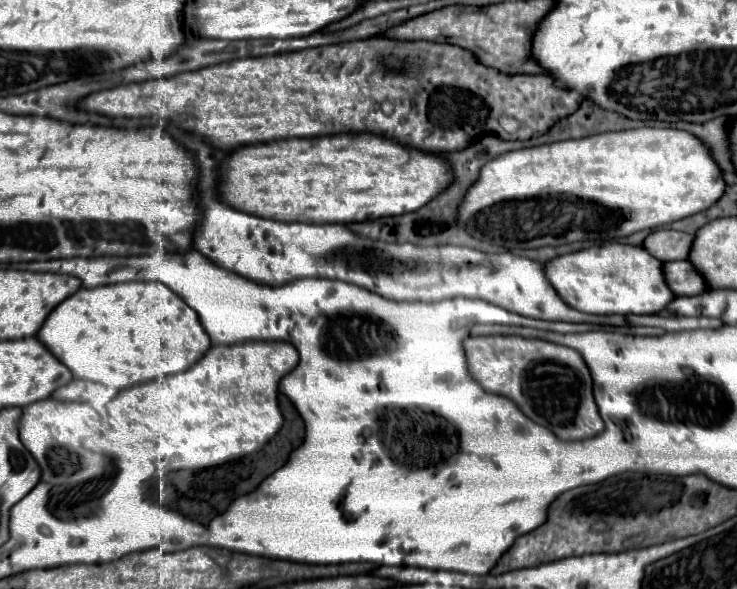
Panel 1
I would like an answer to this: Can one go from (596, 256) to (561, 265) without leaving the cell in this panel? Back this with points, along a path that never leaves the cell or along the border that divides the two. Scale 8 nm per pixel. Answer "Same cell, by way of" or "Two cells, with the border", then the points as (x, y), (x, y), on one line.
Same cell, by way of (579, 257)

